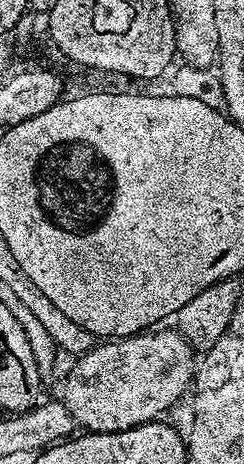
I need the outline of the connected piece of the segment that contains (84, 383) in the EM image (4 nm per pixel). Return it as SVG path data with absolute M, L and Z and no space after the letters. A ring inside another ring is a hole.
M150 329L140 335L128 335L125 339L119 339L116 341L105 341L100 345L95 345L88 354L80 356L76 360L77 363L69 371L69 376L65 379L65 396L63 396L63 402L67 410L71 413L74 424L78 428L86 427L86 432L96 433L97 435L114 435L117 431L126 431L132 427L138 427L144 423L151 423L162 418L161 415L164 411L169 411L177 402L181 399L181 394L190 390L191 384L195 379L195 352L189 343L182 338L181 334L175 329L169 329L169 331L161 331L162 329Z

